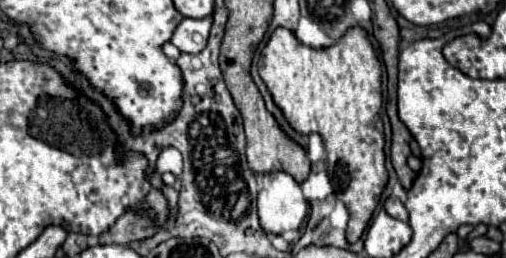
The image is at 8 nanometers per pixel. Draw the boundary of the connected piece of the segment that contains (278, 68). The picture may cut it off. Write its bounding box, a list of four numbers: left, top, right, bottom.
[259,26,389,242]

